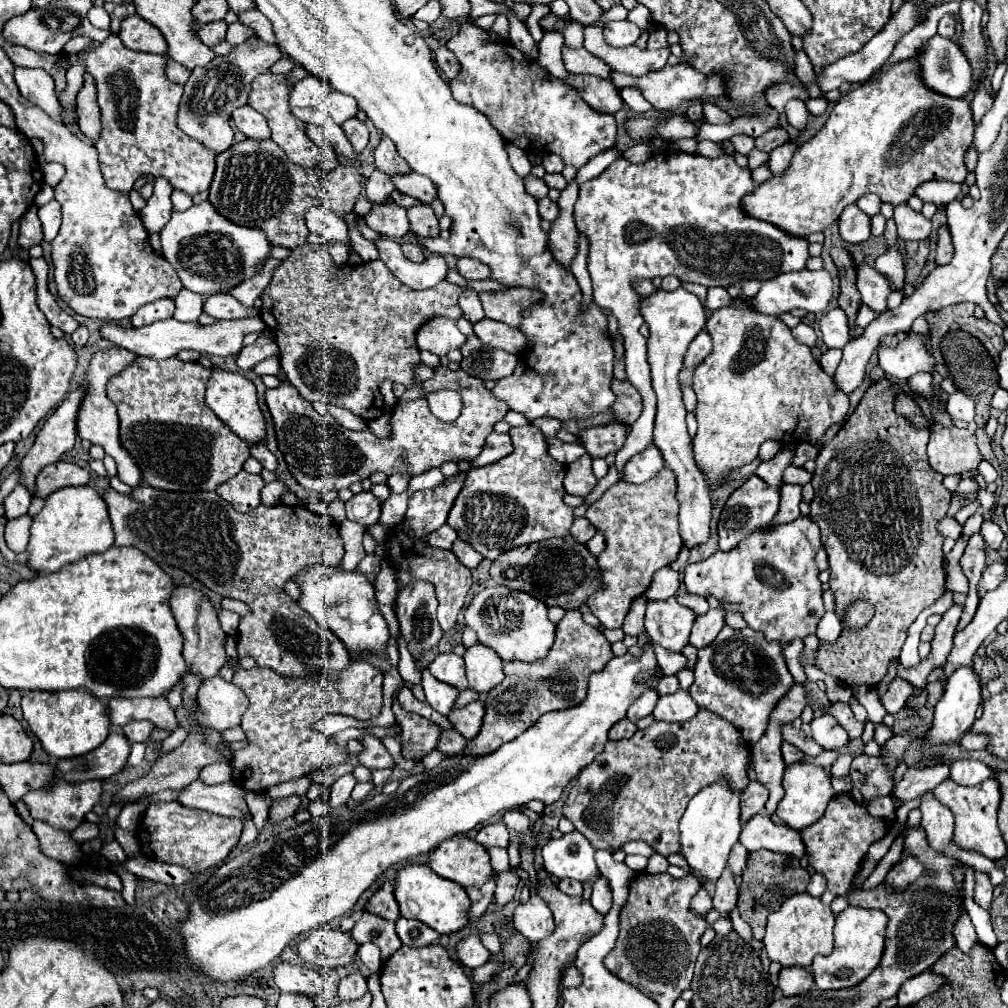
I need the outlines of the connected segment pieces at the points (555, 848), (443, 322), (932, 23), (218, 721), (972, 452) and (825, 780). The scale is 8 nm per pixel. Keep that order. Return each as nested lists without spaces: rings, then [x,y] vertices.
[[[580,831],[550,839],[542,849],[542,857],[544,869],[556,879],[576,879],[580,883],[596,883],[600,879],[594,847]]]
[[[434,317],[420,325],[416,331],[416,345],[420,349],[426,349],[438,357],[446,355],[450,349],[460,349],[464,343],[464,335],[458,331],[456,321],[446,317]]]
[[[950,1],[950,3],[942,3],[938,7],[932,7],[932,11],[928,11],[928,17],[924,23],[916,25],[912,31],[908,31],[906,35],[900,37],[900,41],[894,45],[894,51],[892,55],[888,57],[888,61],[881,67],[880,72],[888,71],[888,67],[900,63],[902,59],[908,59],[912,57],[926,39],[930,39],[932,35],[936,35],[936,27],[938,27],[938,21],[946,15],[946,13],[956,13],[960,7],[958,1]]]
[[[214,675],[210,679],[204,679],[198,689],[196,719],[204,727],[226,731],[240,725],[244,707],[248,707],[244,691],[240,691],[234,683],[224,681],[220,675]]]
[[[932,423],[926,453],[930,467],[942,475],[962,475],[976,469],[982,461],[976,445],[976,433],[954,425],[944,427],[940,423]]]
[[[792,763],[786,767],[784,771],[784,777],[782,777],[782,787],[786,791],[784,799],[778,803],[778,809],[776,809],[776,815],[790,827],[794,829],[804,829],[808,825],[812,825],[816,819],[820,819],[820,815],[826,811],[826,805],[828,801],[834,797],[834,789],[832,789],[832,783],[830,783],[830,777],[828,773],[818,767],[818,765],[812,765],[812,763]]]

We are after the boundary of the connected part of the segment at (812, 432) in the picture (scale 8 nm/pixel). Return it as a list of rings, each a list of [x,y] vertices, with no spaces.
[[[724,307],[706,319],[706,329],[714,347],[694,369],[692,377],[692,389],[698,401],[698,431],[692,439],[692,453],[708,487],[724,481],[732,471],[754,461],[762,441],[768,437],[774,437],[780,443],[800,443],[808,431],[812,441],[820,441],[832,425],[844,421],[848,413],[848,395],[842,395],[842,391],[834,387],[832,377],[820,371],[810,347],[798,343],[778,317],[754,313],[750,307]]]

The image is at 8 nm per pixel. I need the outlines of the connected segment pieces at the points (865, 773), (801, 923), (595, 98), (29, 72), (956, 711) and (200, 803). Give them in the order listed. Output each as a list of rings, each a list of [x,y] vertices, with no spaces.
[[[858,755],[850,765],[850,777],[854,787],[858,787],[866,799],[890,795],[894,787],[894,773],[884,767],[882,757]]]
[[[798,893],[788,897],[778,911],[768,915],[764,947],[770,961],[780,963],[782,967],[802,965],[808,967],[816,955],[828,955],[834,949],[834,913],[830,905],[824,905],[820,897],[812,897],[808,893]]]
[[[568,75],[562,79],[568,87],[580,87],[580,97],[586,99],[592,109],[604,113],[618,113],[624,101],[618,95],[618,89],[610,81],[594,75]]]
[[[16,67],[14,81],[22,97],[26,97],[28,101],[44,109],[48,115],[52,115],[52,119],[62,123],[60,105],[56,103],[56,95],[54,95],[54,83],[52,83],[52,77],[44,69]]]
[[[964,665],[958,667],[946,679],[944,695],[936,703],[934,721],[932,721],[932,729],[930,729],[930,735],[926,739],[926,745],[940,745],[940,743],[950,743],[950,741],[960,739],[972,727],[974,713],[976,713],[980,701],[982,701],[982,683],[980,683],[978,675],[974,673],[972,667],[964,667]]]
[[[196,779],[194,783],[190,783],[180,791],[176,803],[190,809],[242,819],[248,813],[244,795],[246,791],[234,781],[222,785],[206,785],[200,779]]]

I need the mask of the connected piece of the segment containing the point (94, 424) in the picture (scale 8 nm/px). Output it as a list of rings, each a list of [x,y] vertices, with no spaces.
[[[110,347],[104,351],[98,351],[92,361],[90,367],[86,371],[84,377],[84,399],[80,403],[78,409],[78,419],[76,419],[76,431],[80,439],[88,439],[90,443],[98,443],[104,447],[104,451],[108,455],[112,455],[116,459],[118,465],[118,479],[130,487],[138,487],[140,485],[140,469],[136,467],[136,463],[132,463],[132,457],[120,447],[120,439],[118,439],[118,415],[116,415],[116,407],[110,403],[110,399],[106,397],[106,383],[118,375],[136,355],[128,353],[122,347]]]

